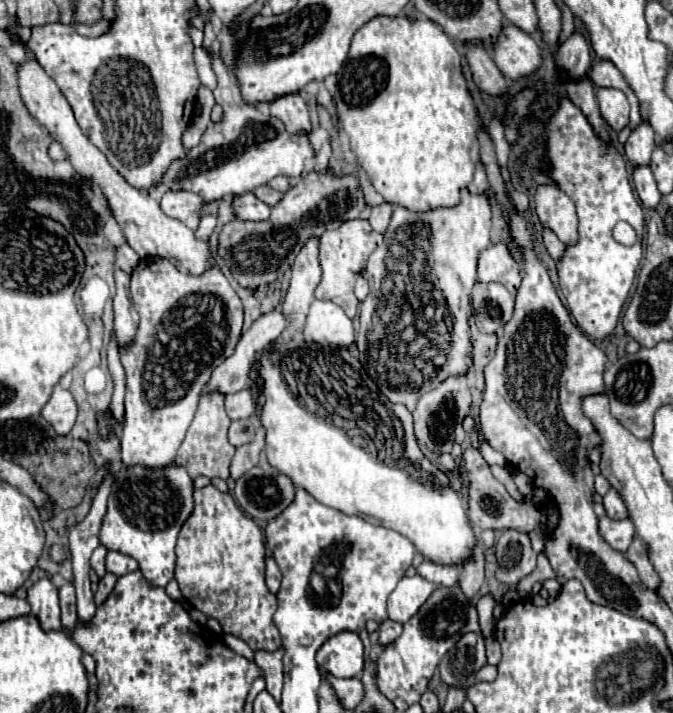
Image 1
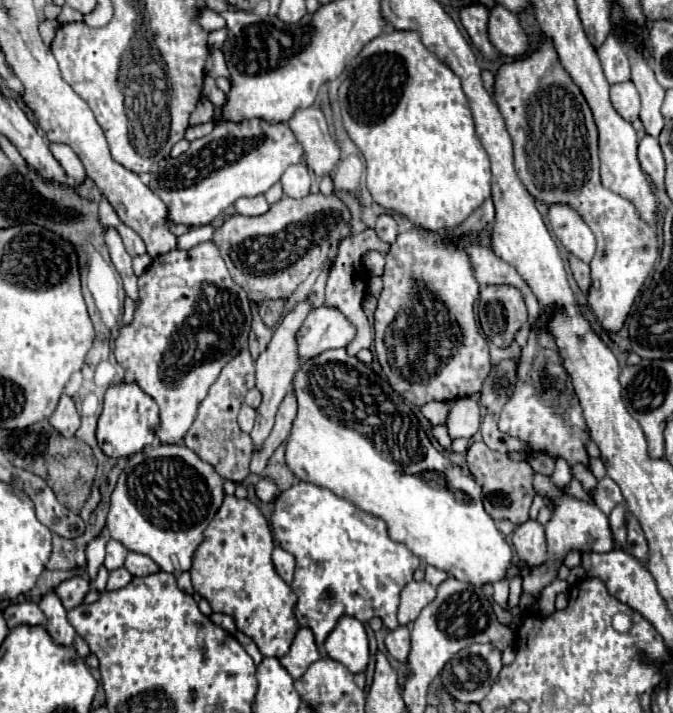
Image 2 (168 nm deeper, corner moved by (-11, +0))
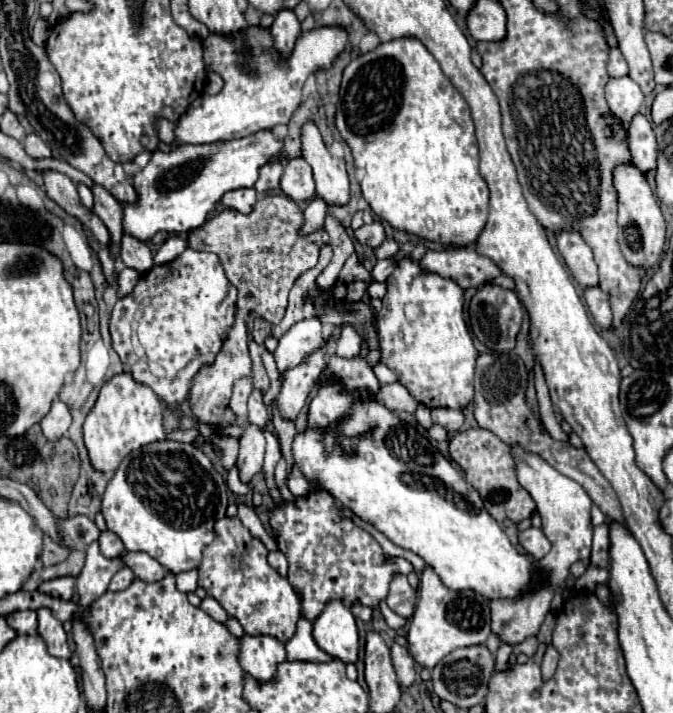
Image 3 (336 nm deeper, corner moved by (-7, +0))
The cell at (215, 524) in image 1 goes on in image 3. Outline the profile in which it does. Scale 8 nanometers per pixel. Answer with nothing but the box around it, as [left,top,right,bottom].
[197,517,301,643]

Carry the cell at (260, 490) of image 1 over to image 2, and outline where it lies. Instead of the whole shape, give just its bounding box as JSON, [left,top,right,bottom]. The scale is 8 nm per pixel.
[255,477,277,501]

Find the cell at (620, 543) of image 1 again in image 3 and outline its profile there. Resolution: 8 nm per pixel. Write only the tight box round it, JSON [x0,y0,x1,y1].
[491,447,593,645]

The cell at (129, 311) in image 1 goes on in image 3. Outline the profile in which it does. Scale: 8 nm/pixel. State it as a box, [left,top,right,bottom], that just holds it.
[93,185,123,259]

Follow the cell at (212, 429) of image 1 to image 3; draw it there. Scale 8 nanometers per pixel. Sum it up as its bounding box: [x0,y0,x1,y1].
[189,317,251,425]

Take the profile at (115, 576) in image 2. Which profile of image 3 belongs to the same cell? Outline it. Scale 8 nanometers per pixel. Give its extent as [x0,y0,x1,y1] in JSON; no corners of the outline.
[109,567,135,591]

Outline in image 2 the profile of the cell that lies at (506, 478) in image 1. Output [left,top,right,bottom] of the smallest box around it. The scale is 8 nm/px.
[513,521,547,567]

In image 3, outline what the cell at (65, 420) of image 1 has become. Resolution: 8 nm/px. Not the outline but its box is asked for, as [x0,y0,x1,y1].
[41,401,71,441]

